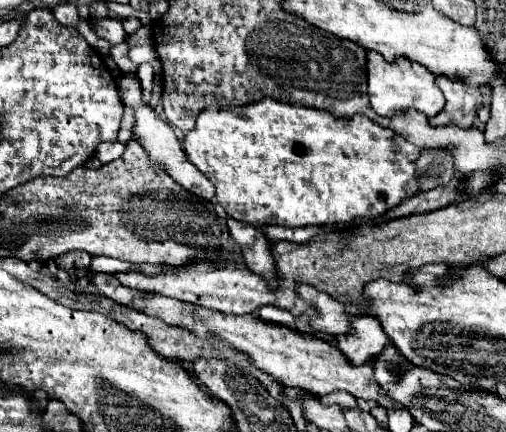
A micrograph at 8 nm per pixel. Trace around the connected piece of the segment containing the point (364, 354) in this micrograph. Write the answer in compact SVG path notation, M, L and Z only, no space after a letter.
M364 315L358 321L360 321L360 325L356 325L356 327L352 325L350 333L336 337L340 351L344 351L344 355L348 355L348 359L352 359L352 363L362 363L362 361L370 359L372 355L380 355L380 351L384 351L384 347L392 345L392 341L384 333L380 321L372 319L370 315Z

